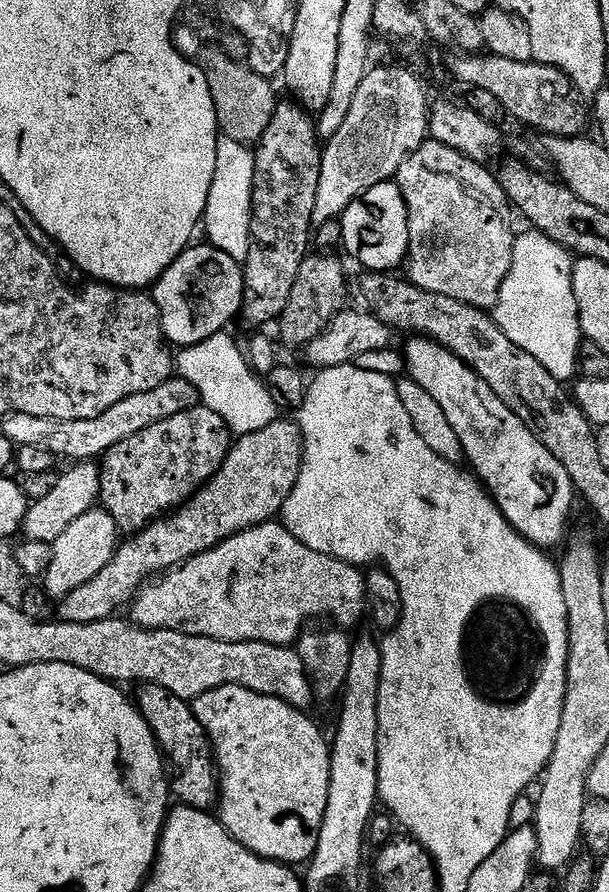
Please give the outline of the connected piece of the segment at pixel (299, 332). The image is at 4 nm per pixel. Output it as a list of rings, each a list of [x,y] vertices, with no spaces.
[[[309,254],[302,262],[302,270],[298,270],[298,279],[294,282],[294,291],[290,294],[290,302],[286,302],[286,310],[282,310],[278,321],[280,336],[296,350],[303,349],[318,334],[326,330],[326,326],[340,312],[345,311],[348,300],[348,280],[344,277],[344,264],[336,254]]]

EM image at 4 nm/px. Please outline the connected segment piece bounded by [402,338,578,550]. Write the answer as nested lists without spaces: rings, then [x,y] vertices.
[[[409,340],[412,341],[402,348],[407,361],[407,375],[418,382],[418,386],[422,386],[422,390],[426,390],[426,394],[430,394],[430,398],[434,398],[434,402],[438,402],[438,407],[445,412],[454,434],[458,434],[458,442],[462,442],[467,467],[487,488],[492,501],[502,510],[506,522],[514,526],[518,535],[525,536],[530,543],[545,550],[552,550],[555,544],[563,545],[569,535],[567,524],[572,516],[572,507],[576,500],[578,504],[578,493],[572,487],[570,474],[566,474],[566,466],[562,466],[562,462],[558,462],[558,458],[554,458],[554,454],[550,454],[550,450],[538,442],[530,426],[526,426],[526,422],[522,422],[522,418],[518,418],[518,414],[514,414],[514,410],[510,410],[510,406],[506,406],[506,402],[502,402],[498,394],[494,394],[494,390],[490,390],[490,386],[486,386],[486,382],[482,382],[482,378],[478,378],[470,366],[466,366],[466,362],[462,362],[462,358],[433,340]]]

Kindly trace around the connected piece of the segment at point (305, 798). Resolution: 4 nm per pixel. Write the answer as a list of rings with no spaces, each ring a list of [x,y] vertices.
[[[227,684],[215,688],[191,701],[191,705],[212,741],[220,782],[218,819],[225,830],[239,844],[264,860],[275,860],[277,864],[289,866],[307,865],[318,846],[322,818],[326,818],[332,761],[329,737],[320,733],[319,726],[308,717],[307,711],[292,708],[278,698],[242,686]]]

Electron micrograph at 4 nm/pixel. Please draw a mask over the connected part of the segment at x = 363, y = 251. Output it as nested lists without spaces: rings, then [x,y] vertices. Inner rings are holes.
[[[392,180],[370,187],[350,202],[342,213],[340,224],[344,231],[343,250],[348,251],[364,270],[391,273],[407,261],[410,242],[408,207],[402,198],[402,190]]]

